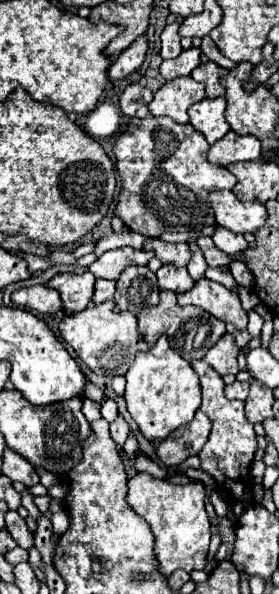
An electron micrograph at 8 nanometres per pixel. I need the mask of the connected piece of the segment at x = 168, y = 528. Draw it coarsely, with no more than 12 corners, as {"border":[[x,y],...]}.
{"border":[[137,472],[127,502],[151,526],[157,570],[205,568],[201,482]]}

